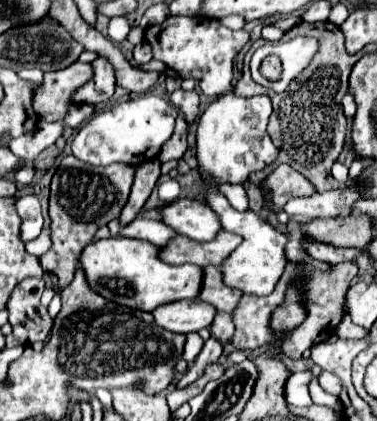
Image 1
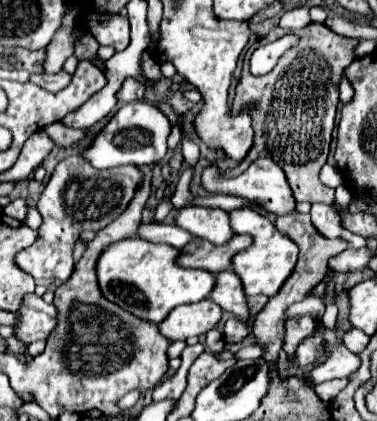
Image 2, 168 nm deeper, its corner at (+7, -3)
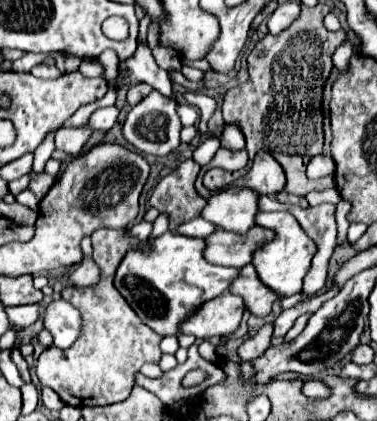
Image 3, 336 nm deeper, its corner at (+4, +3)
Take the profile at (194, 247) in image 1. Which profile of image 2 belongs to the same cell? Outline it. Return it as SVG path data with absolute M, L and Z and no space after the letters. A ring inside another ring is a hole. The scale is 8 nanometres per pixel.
M232 236L224 246L212 246L200 238L192 238L178 254L176 262L182 268L200 268L208 272L220 272L230 268L232 254L248 248L252 244L250 236Z

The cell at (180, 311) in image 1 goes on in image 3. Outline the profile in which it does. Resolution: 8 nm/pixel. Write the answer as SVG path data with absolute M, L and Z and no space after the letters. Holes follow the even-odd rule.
M223 294L215 300L209 300L183 324L183 334L191 334L195 338L213 338L227 336L239 328L241 316L245 312L243 298L235 294Z

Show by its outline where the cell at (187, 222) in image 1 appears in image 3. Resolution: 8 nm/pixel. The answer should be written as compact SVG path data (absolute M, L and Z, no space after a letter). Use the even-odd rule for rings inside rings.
M231 186L211 196L201 216L217 224L217 228L247 234L247 230L255 226L257 212L259 212L259 192L253 188Z

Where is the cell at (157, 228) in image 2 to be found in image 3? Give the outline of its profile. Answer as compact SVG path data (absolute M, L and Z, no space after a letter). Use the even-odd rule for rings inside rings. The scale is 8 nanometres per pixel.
M195 218L195 220L189 220L187 224L183 224L183 228L179 228L181 234L185 236L197 236L197 238L207 238L209 234L215 232L215 224L203 220L203 218Z

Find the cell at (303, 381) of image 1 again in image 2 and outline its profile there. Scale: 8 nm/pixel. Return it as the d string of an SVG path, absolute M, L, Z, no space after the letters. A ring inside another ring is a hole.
M332 328L324 330L324 354L326 354L326 360L316 364L306 374L306 382L310 386L316 386L316 384L332 380L332 378L348 378L358 368L356 354L352 354L338 340L338 334Z

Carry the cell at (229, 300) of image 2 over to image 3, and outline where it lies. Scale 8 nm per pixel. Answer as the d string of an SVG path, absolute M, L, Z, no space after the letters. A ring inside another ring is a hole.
M253 264L239 270L239 276L237 276L235 284L231 284L229 292L241 296L247 304L247 310L255 316L267 316L271 312L271 304L275 300L281 300L281 296L277 292L273 292L259 280Z

